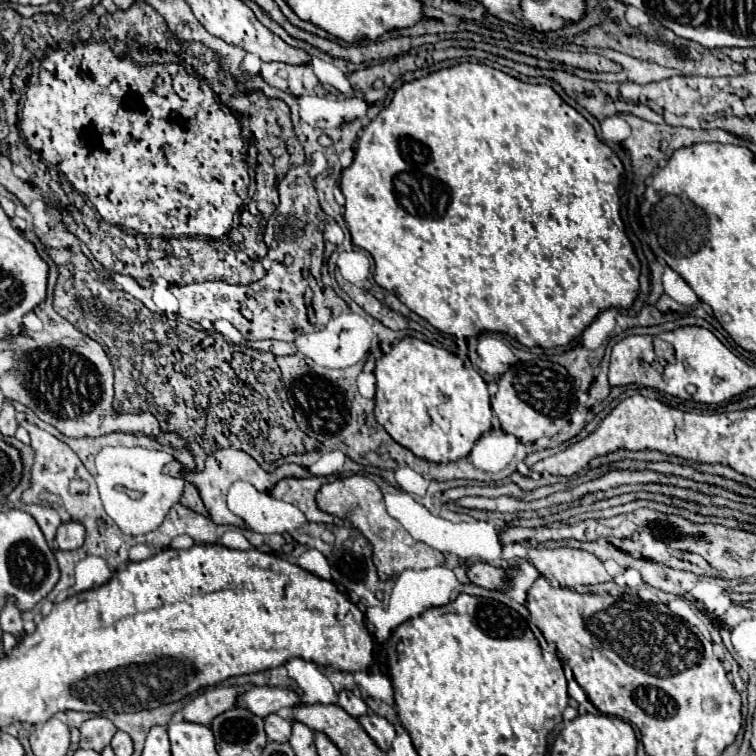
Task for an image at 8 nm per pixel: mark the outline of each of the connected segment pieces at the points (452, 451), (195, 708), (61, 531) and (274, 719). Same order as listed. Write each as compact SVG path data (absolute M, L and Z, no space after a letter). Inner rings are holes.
M406 336L376 360L376 420L386 432L432 462L452 462L470 454L474 442L492 428L492 408L486 382L471 364L456 354Z
M216 686L198 694L190 704L182 708L182 714L190 722L210 724L212 718L236 706L240 692L236 686Z
M76 520L60 524L56 532L56 544L60 550L76 550L84 544L84 526Z
M268 714L264 718L264 728L266 728L268 738L274 742L288 742L290 740L292 726L284 718L280 718L278 714Z

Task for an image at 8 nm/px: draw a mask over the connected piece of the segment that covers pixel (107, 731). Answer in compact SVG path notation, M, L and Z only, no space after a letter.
M94 716L82 722L80 726L80 748L90 748L96 752L102 752L104 746L110 744L112 736L116 734L116 726L104 718L104 716Z

